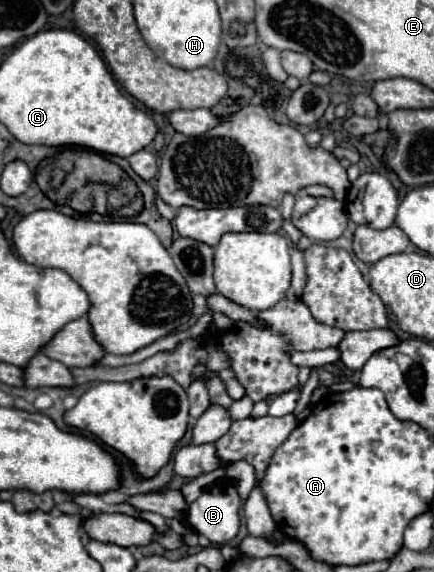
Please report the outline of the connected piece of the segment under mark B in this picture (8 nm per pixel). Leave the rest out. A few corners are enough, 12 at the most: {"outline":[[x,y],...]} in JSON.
{"outline":[[218,484],[190,504],[186,520],[222,546],[238,534],[242,498]]}

